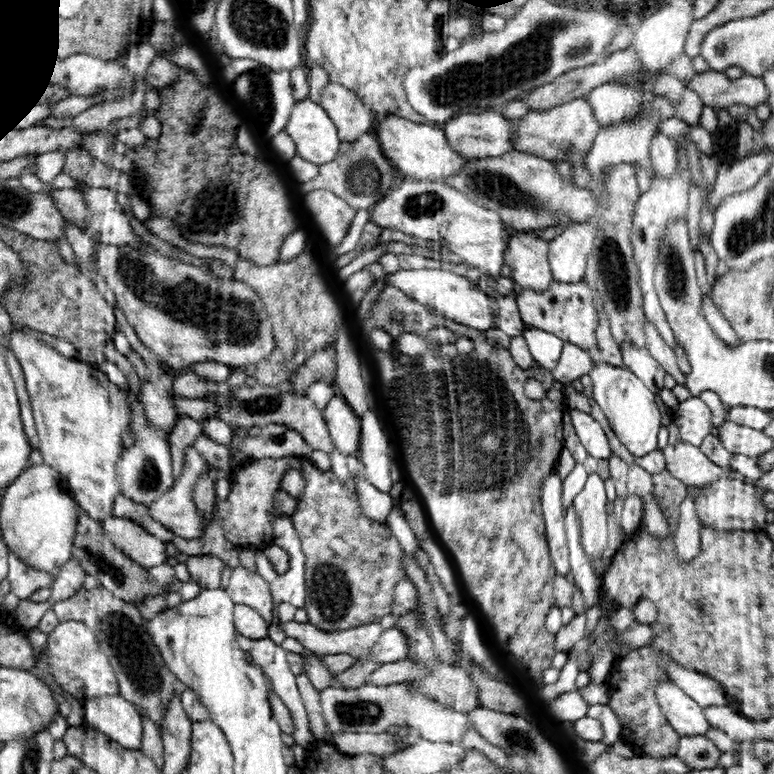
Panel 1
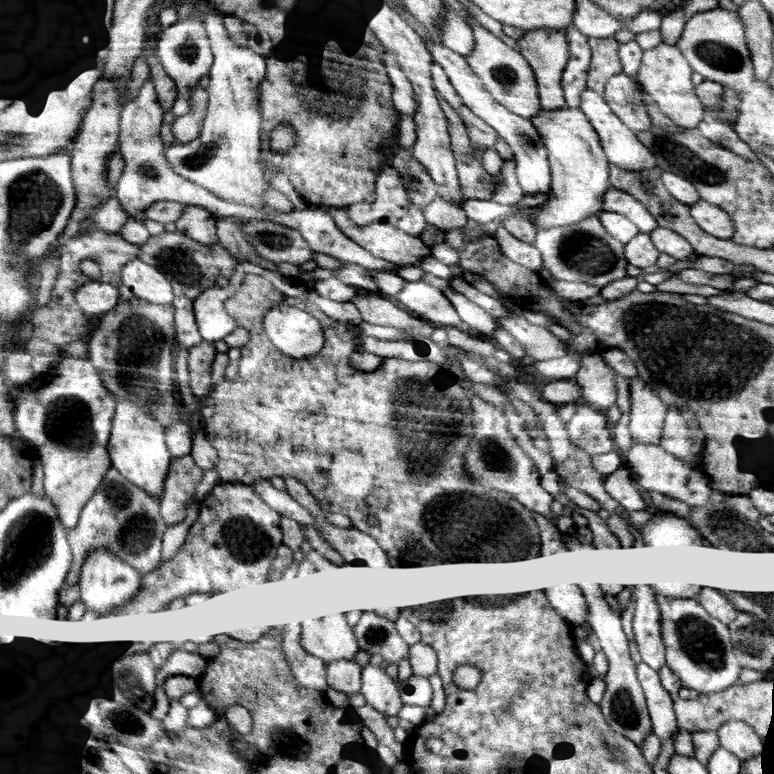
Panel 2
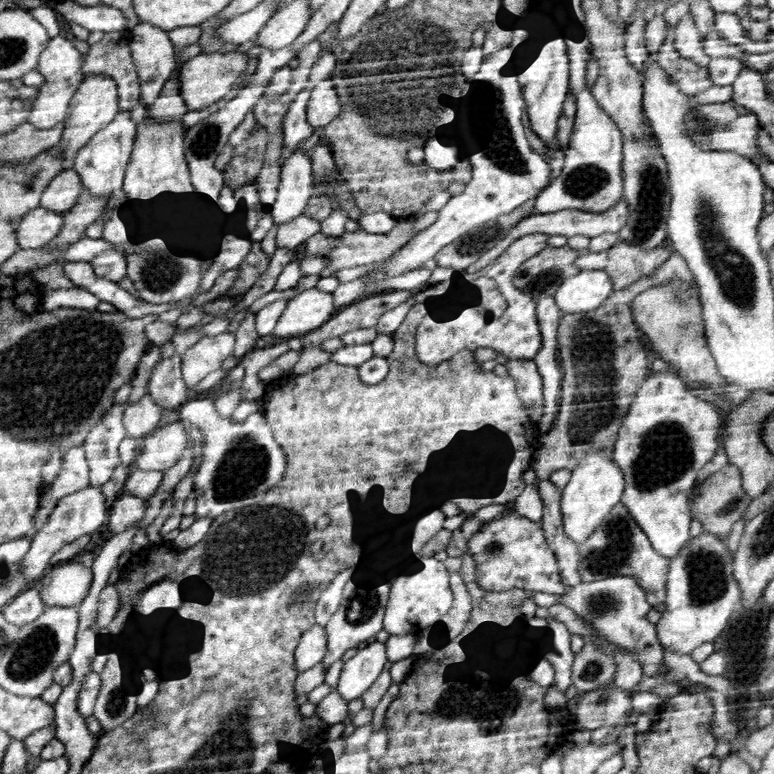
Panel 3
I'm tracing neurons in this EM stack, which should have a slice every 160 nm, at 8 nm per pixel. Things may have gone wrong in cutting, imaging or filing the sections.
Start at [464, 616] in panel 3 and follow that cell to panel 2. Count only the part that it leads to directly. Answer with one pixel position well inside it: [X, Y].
[312, 672]

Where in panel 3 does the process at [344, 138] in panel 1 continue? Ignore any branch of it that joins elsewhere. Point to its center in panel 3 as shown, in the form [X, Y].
[669, 313]

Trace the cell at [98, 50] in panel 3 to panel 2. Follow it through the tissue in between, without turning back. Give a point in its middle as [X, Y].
[606, 63]

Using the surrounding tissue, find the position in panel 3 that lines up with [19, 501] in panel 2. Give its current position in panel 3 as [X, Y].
[708, 525]

